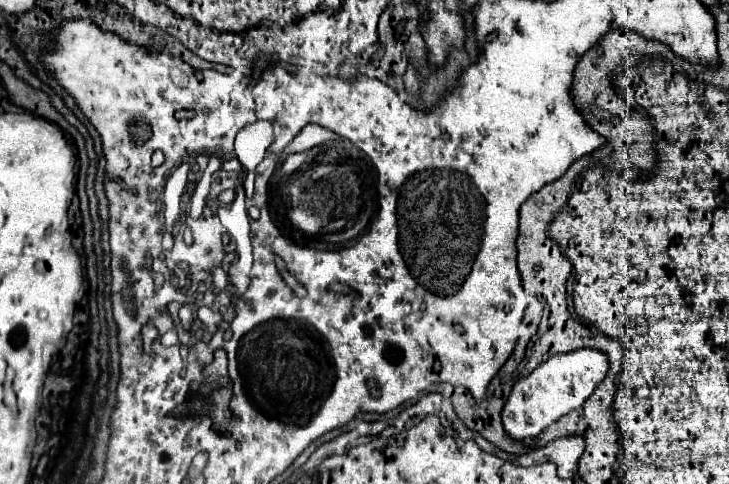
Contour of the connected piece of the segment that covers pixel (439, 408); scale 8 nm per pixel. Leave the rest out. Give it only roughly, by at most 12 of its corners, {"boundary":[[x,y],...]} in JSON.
{"boundary":[[441,394],[419,398],[415,406],[405,410],[409,418],[435,414],[455,422],[451,400]]}

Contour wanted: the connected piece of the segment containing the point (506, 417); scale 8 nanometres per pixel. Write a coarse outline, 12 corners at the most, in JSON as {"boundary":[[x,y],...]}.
{"boundary":[[555,354],[503,408],[513,440],[539,436],[605,378],[607,356]]}

